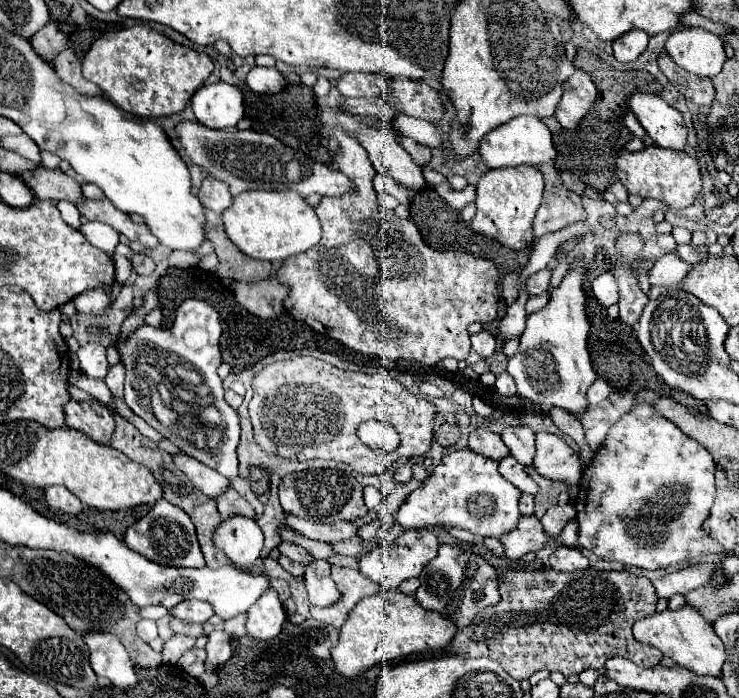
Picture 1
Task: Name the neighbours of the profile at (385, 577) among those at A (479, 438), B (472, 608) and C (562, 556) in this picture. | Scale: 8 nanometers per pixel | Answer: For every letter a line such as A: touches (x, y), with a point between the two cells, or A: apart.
A: apart
B: touches (431, 560)
C: apart

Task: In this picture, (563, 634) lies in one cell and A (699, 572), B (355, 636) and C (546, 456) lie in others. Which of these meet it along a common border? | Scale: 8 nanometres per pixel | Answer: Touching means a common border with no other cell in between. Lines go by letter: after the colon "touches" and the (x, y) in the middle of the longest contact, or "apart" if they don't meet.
A: touches (654, 589)
B: touches (452, 638)
C: apart

